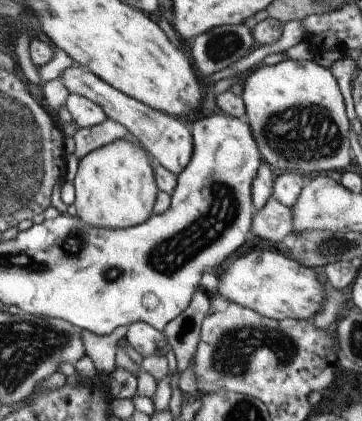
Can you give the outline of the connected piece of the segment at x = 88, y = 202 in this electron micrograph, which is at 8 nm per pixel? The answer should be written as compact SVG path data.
M133 136L116 140L79 160L73 184L77 216L100 229L126 229L147 222L155 215L160 188L149 151Z

